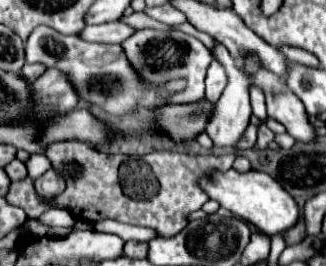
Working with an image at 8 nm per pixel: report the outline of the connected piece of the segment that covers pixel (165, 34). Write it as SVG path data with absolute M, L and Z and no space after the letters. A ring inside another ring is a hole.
M146 28L146 30L138 30L130 38L126 38L122 42L122 46L124 46L124 52L128 54L128 60L132 62L132 66L150 84L158 86L158 84L164 84L172 78L186 78L188 80L188 86L180 94L180 98L178 98L178 94L172 96L174 104L190 104L190 102L200 102L204 98L204 78L206 78L206 70L212 62L212 54L194 36L188 36L184 32L178 32L178 30Z

